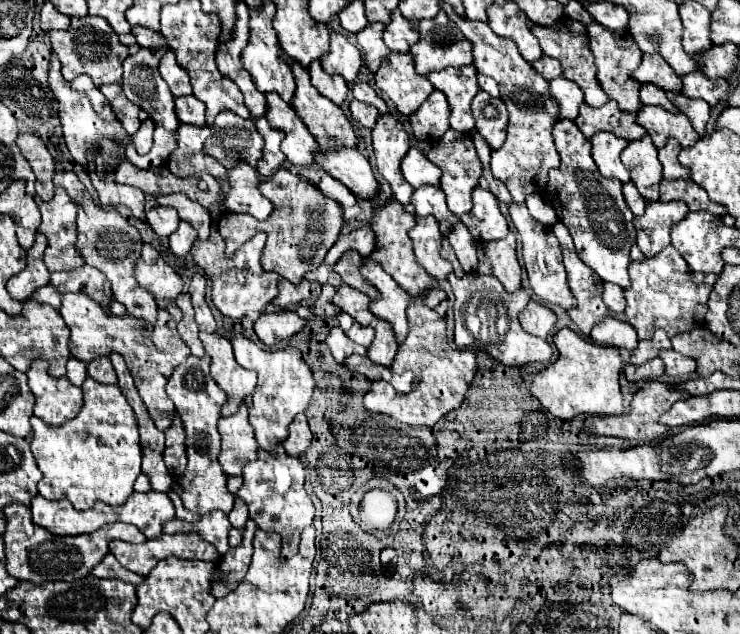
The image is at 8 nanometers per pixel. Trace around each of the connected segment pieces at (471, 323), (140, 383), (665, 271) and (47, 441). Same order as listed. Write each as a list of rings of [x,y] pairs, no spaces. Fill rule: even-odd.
[[[476,271],[466,273],[464,277],[456,277],[452,273],[448,275],[448,283],[452,285],[452,291],[456,295],[454,343],[460,349],[474,349],[474,351],[484,349],[490,357],[494,357],[496,361],[508,367],[526,365],[526,363],[550,363],[552,347],[544,339],[532,337],[520,327],[518,313],[530,301],[530,295],[524,289],[506,293],[496,277],[480,275]]]
[[[81,292],[64,293],[62,295],[62,307],[60,307],[60,315],[64,317],[68,329],[70,329],[69,347],[72,355],[84,363],[90,363],[92,359],[101,356],[109,356],[112,352],[120,353],[134,377],[134,385],[152,417],[152,421],[156,423],[156,427],[160,431],[166,431],[176,415],[174,411],[174,403],[170,401],[170,397],[166,395],[164,387],[158,387],[160,381],[160,373],[158,373],[158,365],[154,361],[154,355],[158,353],[150,333],[152,333],[152,325],[144,323],[142,319],[136,319],[132,315],[122,315],[116,317],[112,313],[105,313],[101,306]]]
[[[672,245],[650,259],[632,261],[628,265],[628,273],[632,283],[624,291],[626,317],[628,323],[636,329],[638,339],[652,339],[656,329],[664,329],[668,337],[696,329],[700,325],[696,311],[704,313],[708,295],[718,279],[716,273],[694,273]]]
[[[90,377],[82,383],[84,405],[76,419],[62,427],[48,427],[32,417],[32,453],[44,473],[38,491],[46,499],[68,499],[76,509],[88,509],[96,501],[120,505],[132,495],[132,485],[140,475],[140,441],[136,417],[116,385],[102,385]]]

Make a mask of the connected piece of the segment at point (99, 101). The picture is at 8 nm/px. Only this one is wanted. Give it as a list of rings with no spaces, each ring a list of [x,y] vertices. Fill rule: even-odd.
[[[52,53],[50,67],[48,67],[48,85],[50,85],[54,97],[60,105],[58,117],[60,117],[60,123],[62,123],[64,141],[66,141],[72,157],[76,161],[80,161],[82,167],[86,169],[86,151],[90,151],[92,147],[98,147],[98,159],[96,159],[98,167],[96,167],[96,171],[100,175],[104,175],[106,169],[116,169],[116,165],[124,161],[124,149],[126,149],[126,143],[130,141],[130,137],[124,135],[126,131],[122,129],[120,121],[116,119],[110,103],[98,91],[98,87],[92,83],[92,79],[88,75],[84,75],[84,77],[76,77],[74,81],[66,81],[60,73],[60,61]],[[116,135],[124,135],[124,139],[120,139]]]

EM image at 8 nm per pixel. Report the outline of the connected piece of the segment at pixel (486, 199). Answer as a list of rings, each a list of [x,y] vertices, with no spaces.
[[[480,185],[472,189],[472,209],[466,215],[460,215],[460,221],[468,227],[472,237],[480,243],[502,239],[508,235],[508,223],[498,209],[496,197],[482,189]]]

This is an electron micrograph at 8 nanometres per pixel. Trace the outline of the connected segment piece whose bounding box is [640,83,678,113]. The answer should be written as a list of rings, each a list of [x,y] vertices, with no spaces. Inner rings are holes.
[[[652,83],[640,87],[640,101],[644,105],[658,105],[658,107],[664,107],[664,109],[672,109],[674,113],[678,111],[676,107],[672,107],[672,101],[664,95],[664,91]]]

